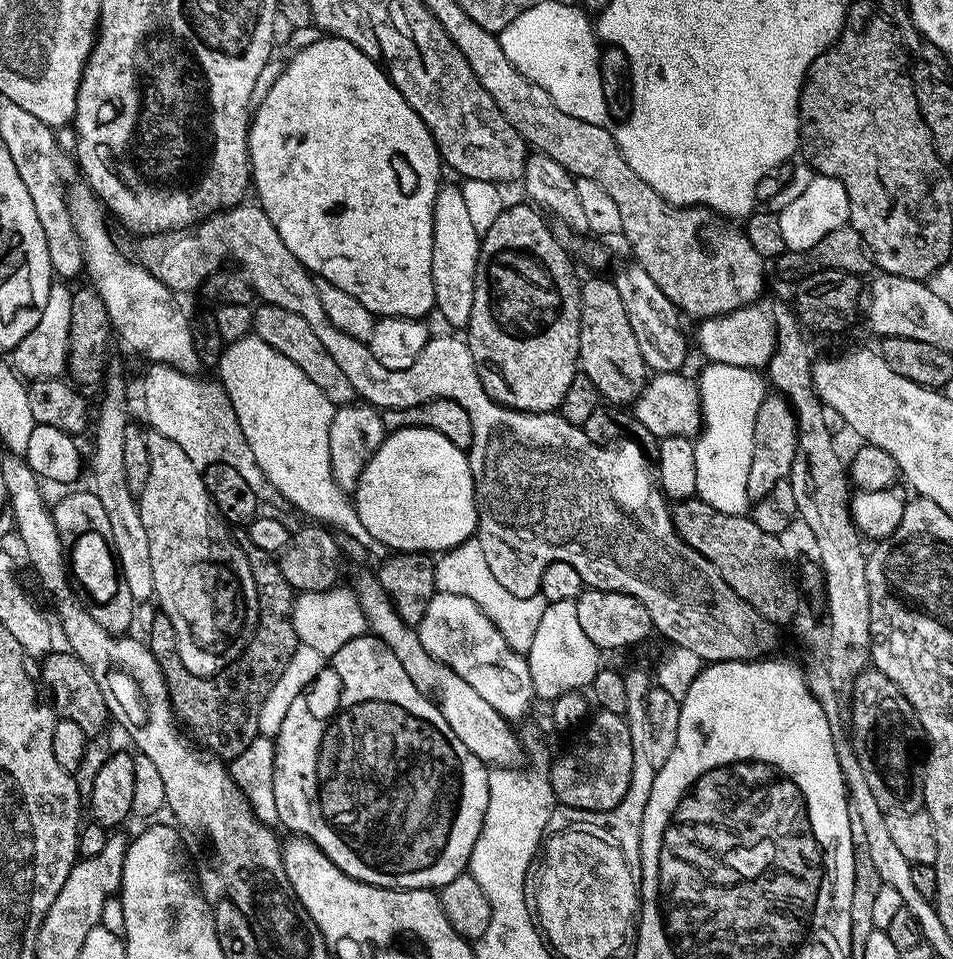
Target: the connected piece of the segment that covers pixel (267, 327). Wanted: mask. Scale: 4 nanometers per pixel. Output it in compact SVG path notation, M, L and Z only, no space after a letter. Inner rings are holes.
M261 303L259 307L260 309L257 307L252 313L254 335L266 342L266 346L274 346L278 354L286 354L286 358L290 358L290 362L294 362L294 366L298 366L298 370L302 370L302 374L306 374L306 378L310 378L310 382L314 382L314 386L318 386L318 390L326 394L333 406L353 403L354 389L350 386L346 374L342 374L338 362L334 362L334 358L326 352L326 346L318 342L314 330L310 330L310 325L304 319L298 318L298 314L282 310L282 306Z

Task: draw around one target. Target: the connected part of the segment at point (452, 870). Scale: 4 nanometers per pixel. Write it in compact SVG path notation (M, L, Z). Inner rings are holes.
M365 634L354 638L330 657L312 687L294 698L274 743L274 803L278 805L280 824L288 827L292 831L289 833L297 837L313 840L324 851L326 858L330 858L330 862L338 866L338 870L358 882L366 882L379 888L429 890L444 888L446 882L454 882L454 878L466 871L468 859L474 850L474 842L478 842L484 825L488 805L489 769L477 756L472 756L470 750L465 749L465 744L456 740L453 732L448 731L446 718L442 718L432 701L417 692L416 687L408 682L406 670L402 670L402 662L394 658L394 654L378 637Z

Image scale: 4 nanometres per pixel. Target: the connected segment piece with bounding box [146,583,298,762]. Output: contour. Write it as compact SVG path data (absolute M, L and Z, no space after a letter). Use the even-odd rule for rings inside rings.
M281 583L279 587L261 595L260 615L265 625L268 623L280 628L280 644L274 633L257 631L252 643L244 647L243 657L226 665L213 676L195 676L190 674L190 670L186 670L186 666L182 666L180 655L175 647L170 646L168 620L163 615L156 614L148 628L146 643L158 666L164 671L168 697L177 721L191 733L201 749L225 762L231 762L238 754L242 754L242 750L246 750L246 746L250 746L250 742L254 742L254 738L260 735L258 710L262 710L266 694L274 690L274 682L282 678L282 670L286 670L286 665L290 663L290 658L294 658L294 650L298 647L294 622L290 615L294 590L286 583ZM275 656L276 665L273 668L264 668Z

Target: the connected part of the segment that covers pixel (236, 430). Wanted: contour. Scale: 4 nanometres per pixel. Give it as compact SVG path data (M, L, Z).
M151 363L148 368L142 382L142 402L149 422L147 425L153 431L177 442L190 458L190 462L202 470L216 464L233 466L249 484L261 505L276 508L284 506L284 496L258 466L224 388L217 381L200 380L201 377L178 371L168 364Z

